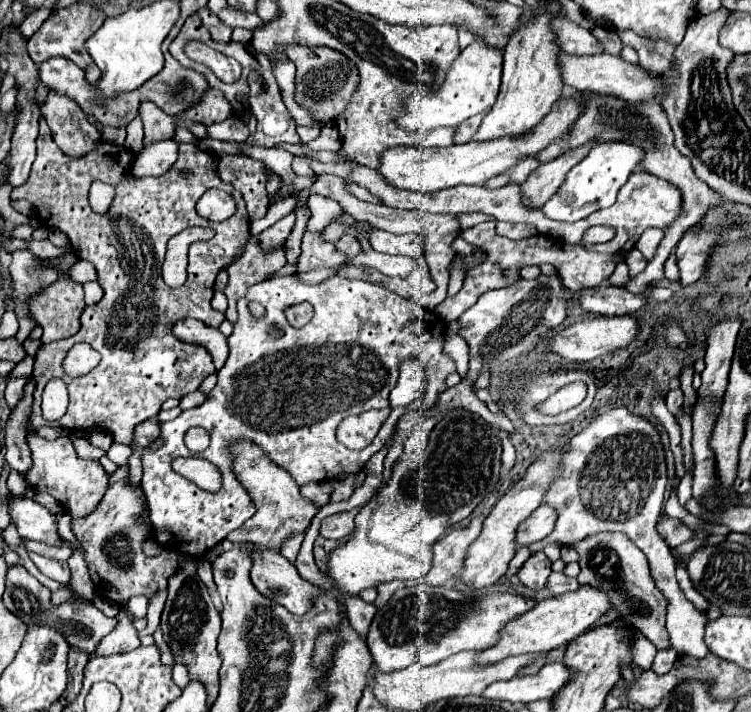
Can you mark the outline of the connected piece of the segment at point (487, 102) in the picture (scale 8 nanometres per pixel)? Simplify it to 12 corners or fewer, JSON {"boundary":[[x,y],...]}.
{"boundary":[[468,45],[434,91],[416,91],[398,127],[426,133],[486,115],[502,51]]}

